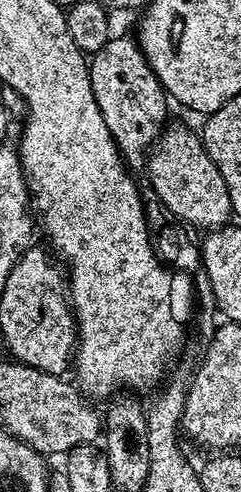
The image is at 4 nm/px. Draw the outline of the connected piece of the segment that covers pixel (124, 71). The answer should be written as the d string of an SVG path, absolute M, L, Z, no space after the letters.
M118 34L112 35L105 46L90 57L89 67L97 110L101 110L101 118L105 118L105 126L109 126L109 134L115 140L119 153L128 169L146 169L147 157L168 123L169 97L157 74L153 74L138 43L132 37L130 40Z

